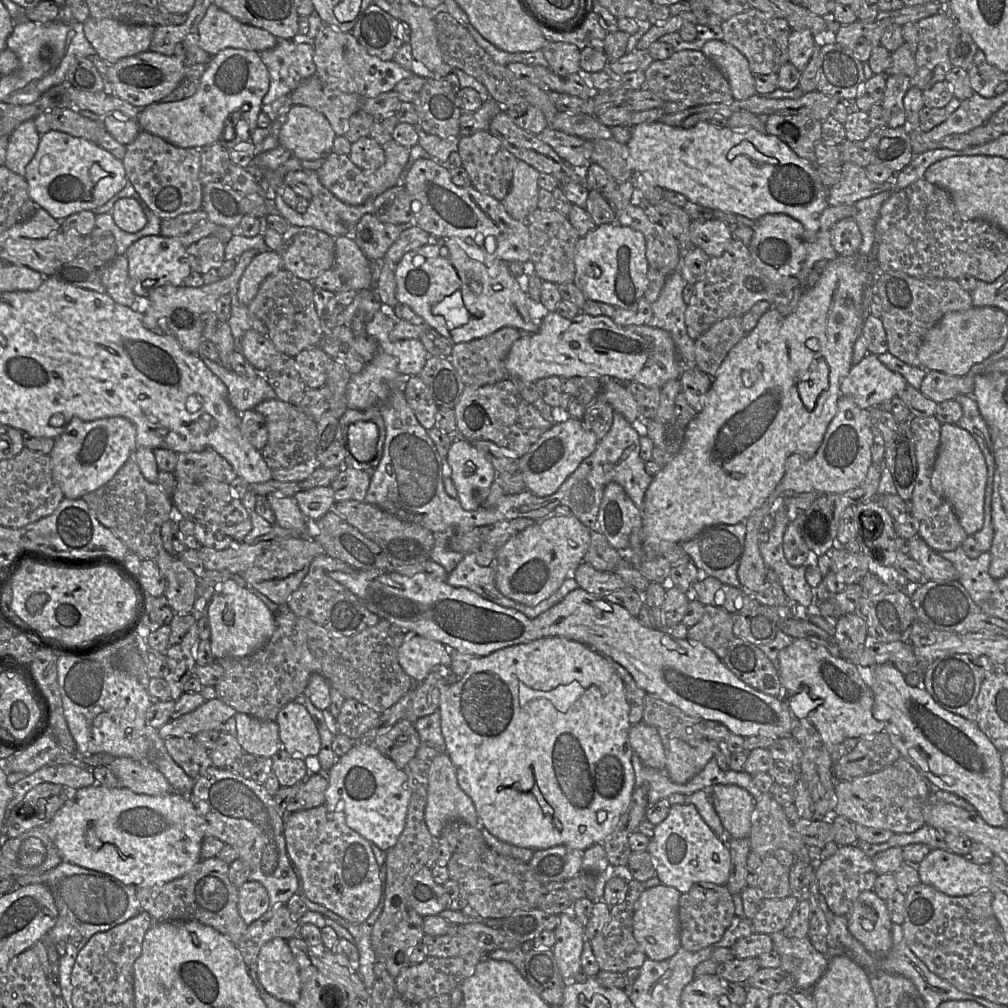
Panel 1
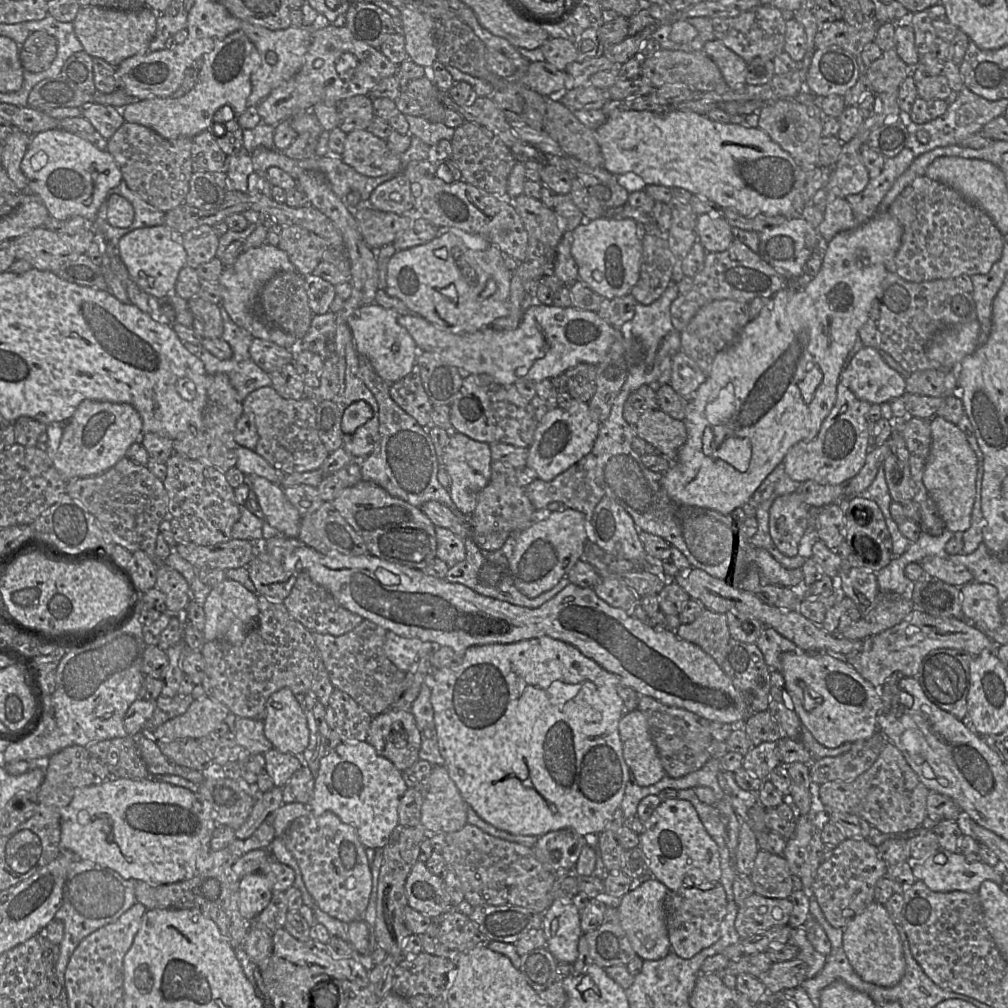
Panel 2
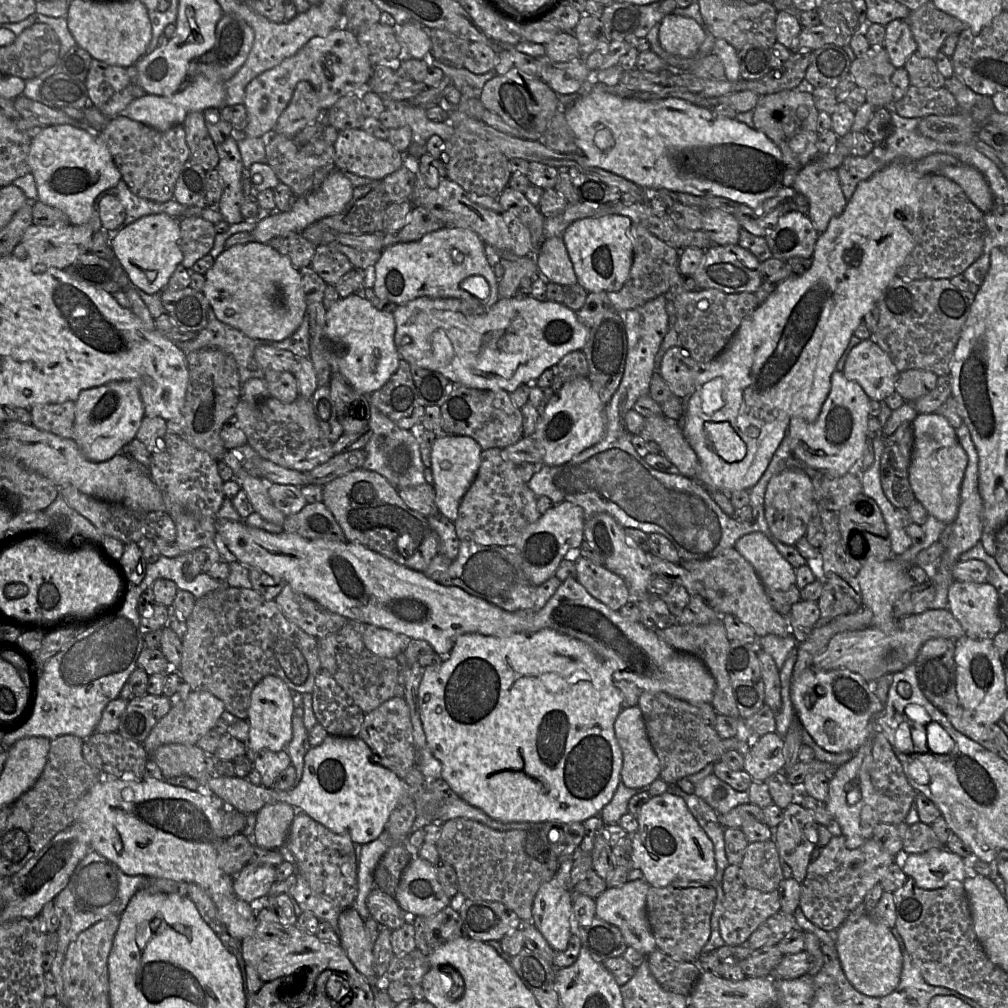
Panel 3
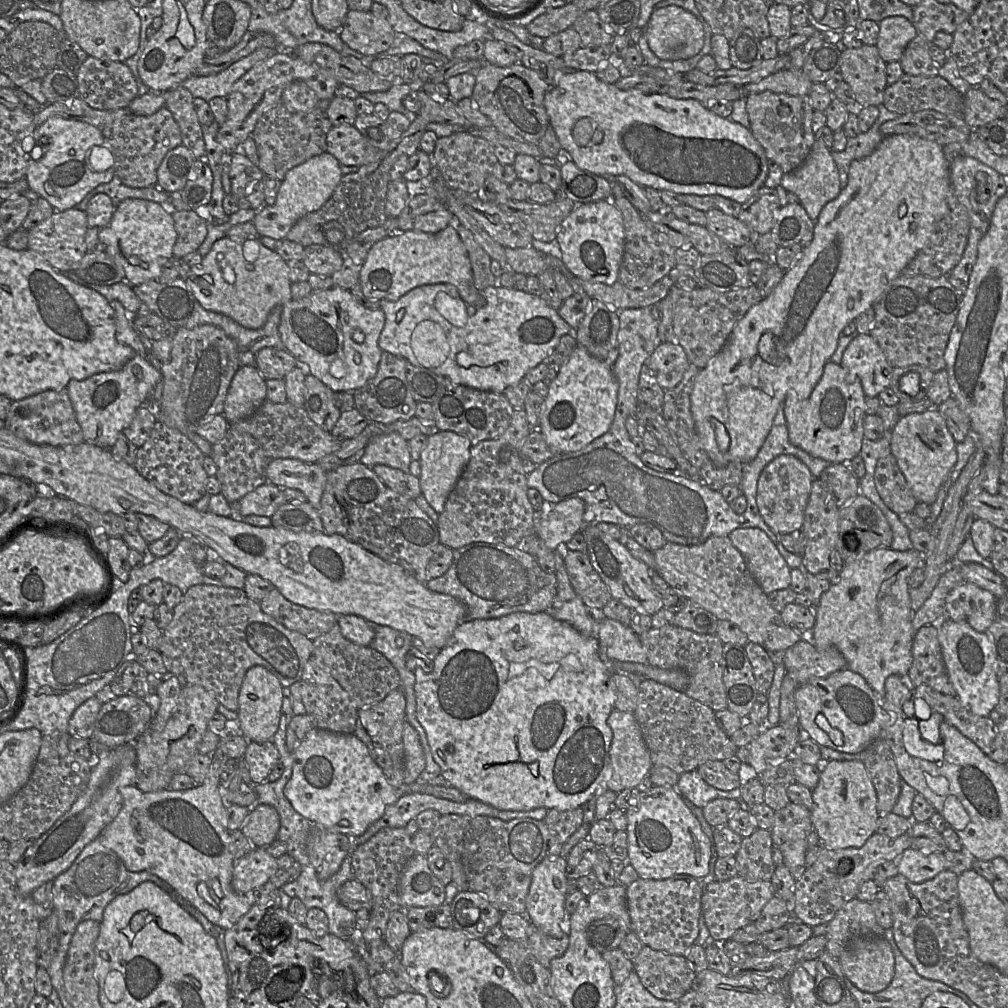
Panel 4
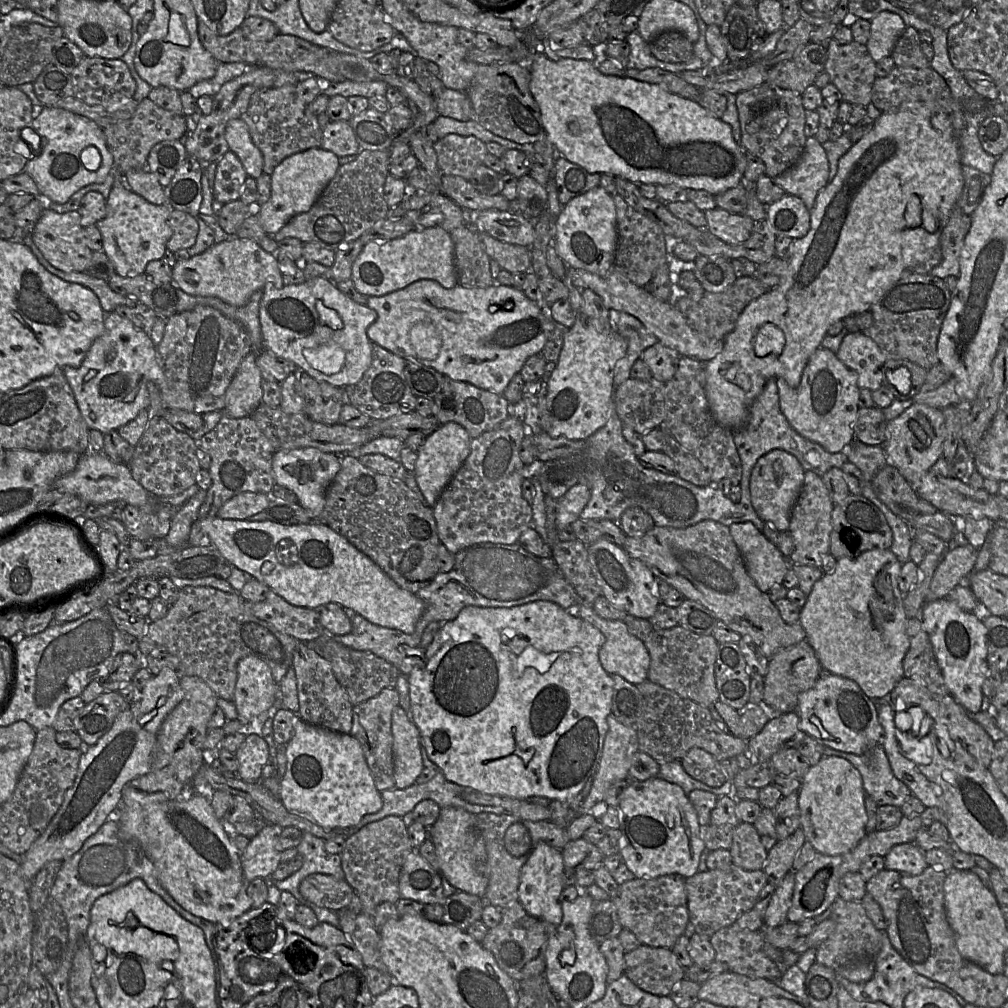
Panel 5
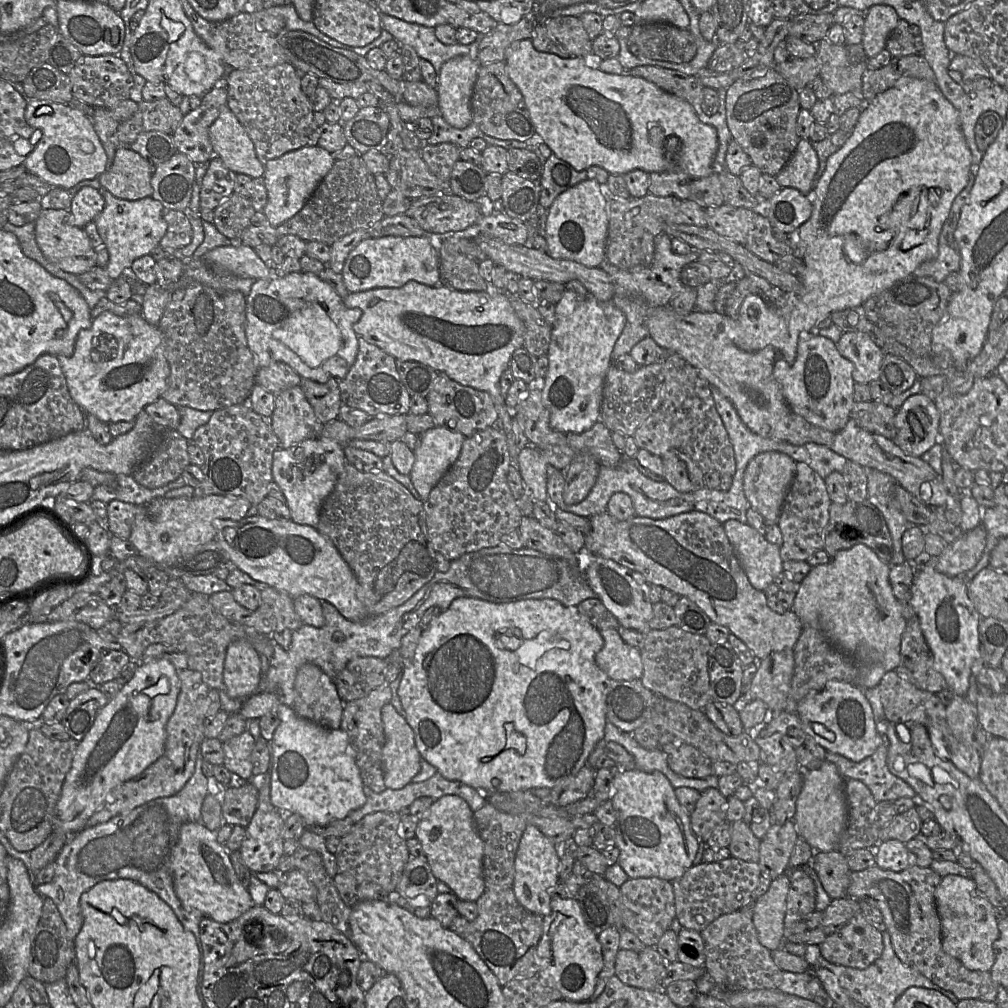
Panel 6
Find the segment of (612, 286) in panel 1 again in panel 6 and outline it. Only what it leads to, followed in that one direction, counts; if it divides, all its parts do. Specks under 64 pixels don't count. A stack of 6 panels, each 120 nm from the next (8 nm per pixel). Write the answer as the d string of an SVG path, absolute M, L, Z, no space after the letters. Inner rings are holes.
M586 179L562 192L547 209L545 239L547 254L555 259L599 267L605 259L608 236L608 196L595 179Z

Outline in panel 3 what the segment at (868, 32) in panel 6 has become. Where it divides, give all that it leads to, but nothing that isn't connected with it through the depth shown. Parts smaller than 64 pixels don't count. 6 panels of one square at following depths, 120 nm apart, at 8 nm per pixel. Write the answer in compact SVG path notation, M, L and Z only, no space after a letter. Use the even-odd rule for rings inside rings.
M892 20L885 26L883 48L895 68L904 68L908 58L917 51L917 44L906 20Z

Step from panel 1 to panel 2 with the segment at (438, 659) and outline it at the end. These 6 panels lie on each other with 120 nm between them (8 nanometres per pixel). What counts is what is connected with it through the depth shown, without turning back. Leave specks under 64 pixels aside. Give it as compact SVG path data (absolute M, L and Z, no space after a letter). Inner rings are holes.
M392 631L386 632L384 652L401 671L408 672L421 657L431 655L434 649L432 642L402 637Z

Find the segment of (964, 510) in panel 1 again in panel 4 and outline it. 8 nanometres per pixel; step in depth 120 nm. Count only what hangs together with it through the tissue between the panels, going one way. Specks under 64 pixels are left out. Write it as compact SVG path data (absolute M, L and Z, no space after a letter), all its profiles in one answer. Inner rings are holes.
M938 408L911 413L900 417L888 434L891 454L905 476L913 496L918 502L931 506L957 462L957 443L948 430L944 416Z

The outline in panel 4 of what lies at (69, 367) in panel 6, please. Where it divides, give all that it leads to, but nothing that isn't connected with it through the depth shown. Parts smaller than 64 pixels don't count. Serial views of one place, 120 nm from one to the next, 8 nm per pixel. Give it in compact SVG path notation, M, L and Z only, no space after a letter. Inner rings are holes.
M118 300L110 303L115 311L116 338L135 351L134 357L118 370L97 373L84 380L72 379L66 388L84 442L106 449L110 449L123 430L131 424L137 410L151 400L154 387L162 380L161 362L147 351L134 328L132 314L135 313L127 312Z

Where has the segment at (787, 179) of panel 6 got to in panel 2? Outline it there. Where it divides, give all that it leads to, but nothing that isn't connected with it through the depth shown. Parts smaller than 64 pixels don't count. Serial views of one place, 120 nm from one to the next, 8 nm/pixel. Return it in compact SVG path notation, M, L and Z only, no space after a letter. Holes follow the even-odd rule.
M836 197L827 202L824 217L818 226L822 238L829 242L836 234L858 227L851 205L846 198Z

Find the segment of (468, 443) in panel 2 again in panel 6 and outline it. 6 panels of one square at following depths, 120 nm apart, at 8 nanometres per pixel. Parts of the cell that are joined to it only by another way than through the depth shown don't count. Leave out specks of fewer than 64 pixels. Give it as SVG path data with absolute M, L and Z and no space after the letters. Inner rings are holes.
M443 426L429 429L422 435L421 443L414 450L415 463L409 474L421 500L429 497L432 489L455 463L464 440L463 434Z

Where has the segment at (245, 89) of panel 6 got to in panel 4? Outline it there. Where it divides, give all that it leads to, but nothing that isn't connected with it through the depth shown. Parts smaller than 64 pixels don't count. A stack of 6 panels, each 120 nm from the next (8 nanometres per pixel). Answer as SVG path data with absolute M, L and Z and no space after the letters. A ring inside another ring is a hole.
M279 103L260 117L251 137L259 154L258 166L265 175L282 181L292 168L326 152L326 134L320 127L308 124L305 115L290 112Z

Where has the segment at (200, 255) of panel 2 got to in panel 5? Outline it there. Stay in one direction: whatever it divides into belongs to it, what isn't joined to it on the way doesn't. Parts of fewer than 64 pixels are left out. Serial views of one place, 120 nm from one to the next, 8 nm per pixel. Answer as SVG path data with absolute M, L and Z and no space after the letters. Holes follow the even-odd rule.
M174 209L170 212L169 224L172 228L172 236L167 242L168 250L171 252L188 250L195 244L199 232L197 217Z

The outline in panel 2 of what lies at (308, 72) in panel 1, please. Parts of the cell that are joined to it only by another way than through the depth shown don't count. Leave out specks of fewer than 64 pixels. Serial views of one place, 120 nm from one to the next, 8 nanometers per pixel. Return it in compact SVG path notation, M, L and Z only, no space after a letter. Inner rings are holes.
M242 20L241 25L241 30L248 36L260 55L260 64L251 75L252 91L247 100L248 107L257 107L274 89L283 85L301 70L312 42L314 27L302 26L270 30Z

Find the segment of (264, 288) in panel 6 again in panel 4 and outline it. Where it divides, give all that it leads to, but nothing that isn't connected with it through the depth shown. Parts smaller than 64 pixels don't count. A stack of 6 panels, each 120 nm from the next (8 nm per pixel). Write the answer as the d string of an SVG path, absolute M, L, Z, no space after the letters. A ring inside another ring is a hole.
M333 286L327 290L314 290L303 299L291 299L281 306L278 330L285 349L306 368L307 373L321 380L335 393L340 393L353 392L376 375L382 355L378 340L384 325L385 313L382 309L368 309L356 300L350 290ZM241 366L230 384L224 416L235 423L251 416L267 400L266 379L256 366Z

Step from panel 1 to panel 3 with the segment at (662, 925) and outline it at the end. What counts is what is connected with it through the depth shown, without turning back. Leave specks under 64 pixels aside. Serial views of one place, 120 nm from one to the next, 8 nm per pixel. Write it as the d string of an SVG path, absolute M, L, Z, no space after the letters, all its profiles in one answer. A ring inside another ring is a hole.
M644 879L629 881L620 887L607 888L595 898L596 917L618 927L626 944L645 956L657 949L646 916L646 896L650 887Z

